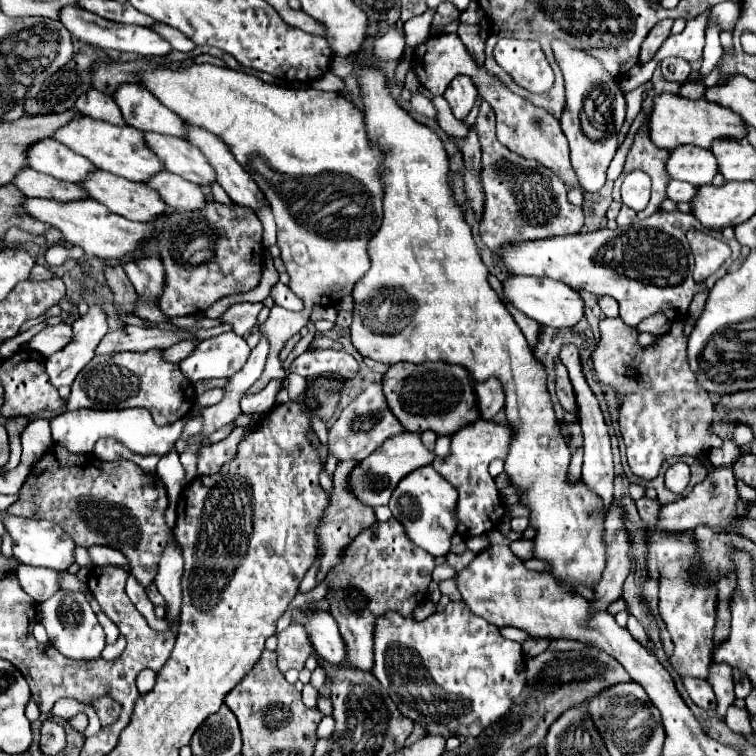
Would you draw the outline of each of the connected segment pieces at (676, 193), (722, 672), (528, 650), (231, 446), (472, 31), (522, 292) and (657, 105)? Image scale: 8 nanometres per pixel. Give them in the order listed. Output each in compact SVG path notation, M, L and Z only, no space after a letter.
M670 180L666 192L668 192L668 198L674 200L674 202L690 202L696 194L696 186L690 186L688 182Z
M712 662L710 670L708 670L708 682L714 688L716 698L718 698L718 708L716 710L718 710L720 718L724 718L726 708L736 698L734 696L734 682L732 682L732 668L728 664L716 664L716 662Z
M530 638L522 644L522 652L526 654L526 656L530 656L530 658L534 658L534 656L538 656L538 654L542 654L544 650L548 648L548 640L540 640L540 642L530 642Z
M234 428L230 436L216 444L202 444L198 452L198 474L214 474L220 470L224 462L230 462L230 458L236 454L236 444L240 438L246 436L246 428Z
M460 24L458 36L460 36L462 44L470 50L474 62L478 62L478 66L484 66L484 44L482 44L482 40L478 36L478 26Z
M510 276L502 282L504 302L530 316L542 326L550 328L570 328L584 316L584 302L576 290L570 286L550 280L550 278L534 278L534 276Z
M662 92L654 96L652 114L648 120L650 140L664 150L672 150L682 144L694 144L700 148L710 148L712 140L716 138L744 138L746 122L730 108L714 104L710 100L690 100L678 94Z

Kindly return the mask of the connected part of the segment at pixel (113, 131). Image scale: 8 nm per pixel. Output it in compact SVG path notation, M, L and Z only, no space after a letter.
M78 116L78 118L70 120L66 126L58 128L52 138L66 144L76 154L82 154L90 162L94 162L96 168L108 170L108 172L128 178L132 182L146 182L152 174L162 170L160 160L146 146L142 132L134 130L132 126L114 126L110 122L92 120L90 116Z

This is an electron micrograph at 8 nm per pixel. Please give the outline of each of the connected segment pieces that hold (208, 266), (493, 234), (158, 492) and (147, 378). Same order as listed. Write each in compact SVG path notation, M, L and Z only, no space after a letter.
M216 200L206 202L202 210L194 212L172 212L164 216L164 226L158 234L160 258L166 272L166 282L158 306L166 316L196 316L202 314L210 304L228 294L240 294L252 290L260 282L262 274L262 224L254 210L246 206L226 206Z
M482 102L478 114L478 138L482 146L482 172L484 186L484 214L480 218L480 238L496 252L506 242L514 240L538 240L550 236L566 236L580 232L584 224L582 206L574 206L568 200L568 188L540 162L522 158L512 150L506 150L496 138L496 116L488 102Z
M52 444L50 450L44 452L42 458L32 464L30 474L26 476L20 488L20 498L8 508L8 512L14 516L56 522L66 534L70 534L70 538L74 538L76 546L90 548L94 544L100 544L120 550L130 562L132 576L144 588L148 588L154 582L154 574L158 572L158 558L162 558L166 542L170 542L170 538L174 536L172 528L164 522L166 506L166 488L160 478L142 472L134 462L102 462L94 458L94 454L70 454L64 446Z
M160 350L148 352L118 352L118 354L98 354L86 368L78 374L72 384L72 394L66 402L68 410L76 408L96 408L96 410L116 410L142 406L150 410L158 426L166 426L184 418L196 402L192 382L170 364L160 358Z

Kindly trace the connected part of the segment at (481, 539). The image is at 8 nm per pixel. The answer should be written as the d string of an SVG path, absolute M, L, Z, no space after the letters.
M486 534L467 537L465 543L467 548L475 554L482 552L482 550L485 550L490 545Z

